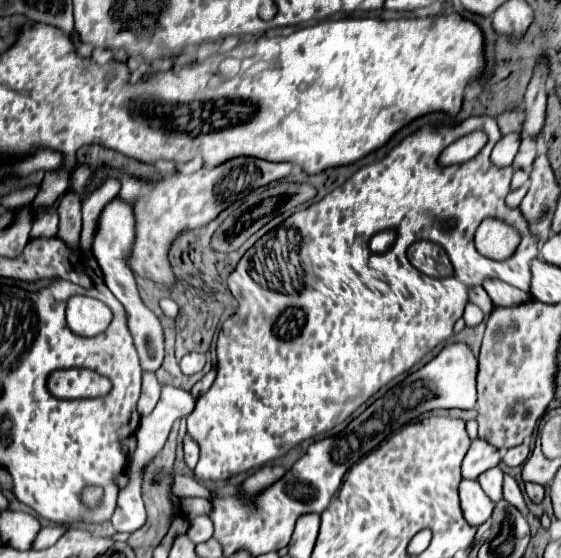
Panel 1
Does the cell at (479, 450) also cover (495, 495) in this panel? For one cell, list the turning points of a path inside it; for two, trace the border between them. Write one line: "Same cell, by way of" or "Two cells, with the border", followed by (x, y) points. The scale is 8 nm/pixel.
Two cells, with the border (477, 480), (477, 478), (482, 473), (484, 473), (484, 471), (487, 471), (492, 467), (497, 467), (500, 465)

